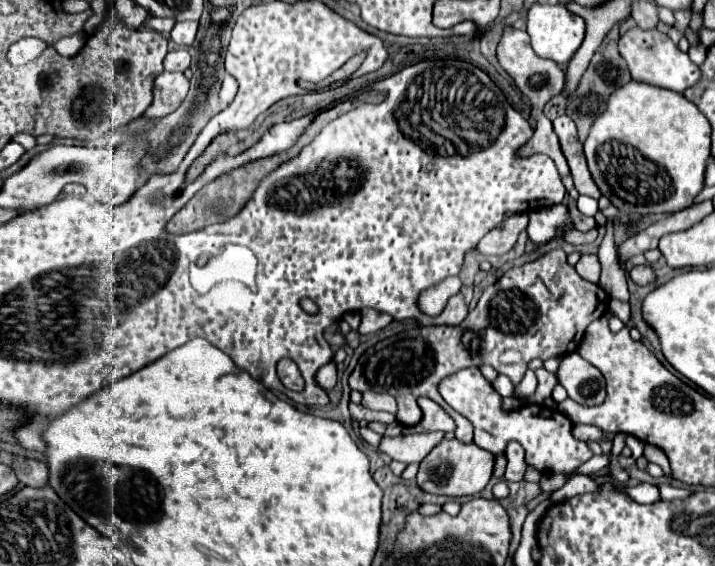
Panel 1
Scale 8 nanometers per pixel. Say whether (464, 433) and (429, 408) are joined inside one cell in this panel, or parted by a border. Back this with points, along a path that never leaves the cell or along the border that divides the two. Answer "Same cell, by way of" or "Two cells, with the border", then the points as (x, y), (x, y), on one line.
Two cells, with the border (444, 410), (454, 420), (454, 423), (456, 424), (456, 428), (453, 431)

